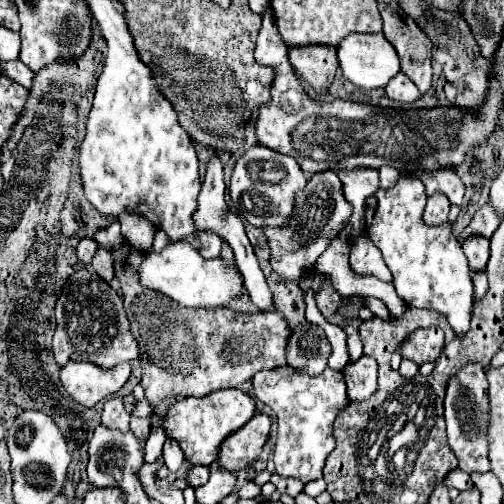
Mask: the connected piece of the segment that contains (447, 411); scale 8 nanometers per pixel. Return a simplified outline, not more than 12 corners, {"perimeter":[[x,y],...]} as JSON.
{"perimeter":[[480,363],[448,381],[444,417],[458,469],[490,471]]}

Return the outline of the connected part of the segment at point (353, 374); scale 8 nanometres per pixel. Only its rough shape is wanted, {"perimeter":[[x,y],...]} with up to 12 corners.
{"perimeter":[[362,355],[344,371],[348,403],[376,391],[376,361]]}

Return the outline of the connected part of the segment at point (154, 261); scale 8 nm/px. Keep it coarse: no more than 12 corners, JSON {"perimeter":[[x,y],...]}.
{"perimeter":[[186,241],[150,251],[144,289],[182,307],[224,307],[244,293],[234,261]]}

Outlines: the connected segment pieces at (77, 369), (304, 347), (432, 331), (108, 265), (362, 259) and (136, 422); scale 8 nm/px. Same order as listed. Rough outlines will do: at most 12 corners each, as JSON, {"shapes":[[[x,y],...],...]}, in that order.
{"shapes":[[[66,363],[60,381],[76,403],[94,407],[128,381],[130,363],[112,369]],[[300,323],[288,365],[308,375],[328,367],[332,347],[318,325]],[[412,331],[398,345],[402,359],[434,363],[442,353],[444,331]],[[98,247],[92,269],[104,281],[114,277],[112,253]],[[366,235],[354,241],[348,261],[356,275],[392,281],[380,251]],[[132,419],[130,429],[140,441],[150,433],[150,419]]]}

